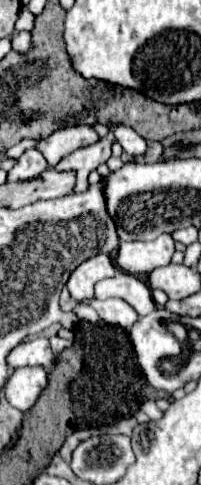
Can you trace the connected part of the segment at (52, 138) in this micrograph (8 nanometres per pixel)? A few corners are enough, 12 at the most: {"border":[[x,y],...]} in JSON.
{"border":[[66,126],[38,142],[50,166],[98,142],[90,126]]}

